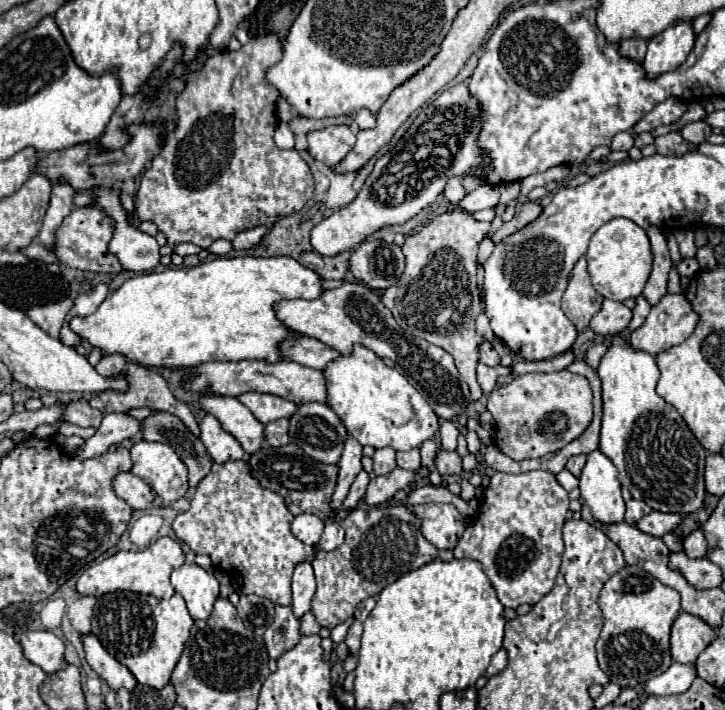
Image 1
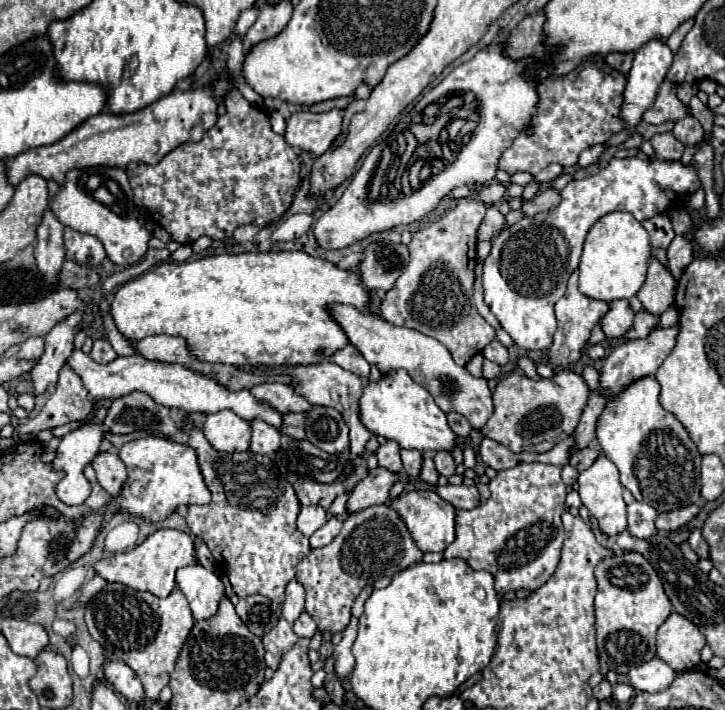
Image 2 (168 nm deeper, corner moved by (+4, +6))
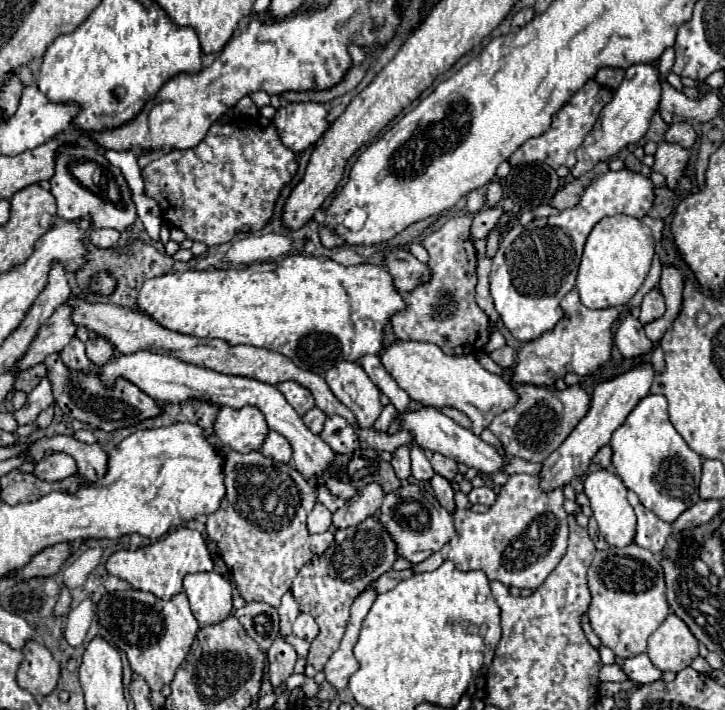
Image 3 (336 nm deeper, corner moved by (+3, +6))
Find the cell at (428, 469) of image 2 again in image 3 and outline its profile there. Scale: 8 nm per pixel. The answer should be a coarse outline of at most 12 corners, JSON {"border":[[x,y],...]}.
{"border":[[434,475],[430,485],[436,493],[436,499],[444,509],[452,513],[454,505],[454,491],[450,481]]}

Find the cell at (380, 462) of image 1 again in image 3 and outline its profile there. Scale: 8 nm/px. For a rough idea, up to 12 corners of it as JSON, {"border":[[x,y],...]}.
{"border":[[410,447],[392,453],[392,467],[398,479],[410,477]]}

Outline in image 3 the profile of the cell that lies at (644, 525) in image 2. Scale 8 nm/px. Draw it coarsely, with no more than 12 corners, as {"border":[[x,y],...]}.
{"border":[[644,505],[638,517],[634,543],[660,553],[672,525],[660,521]]}

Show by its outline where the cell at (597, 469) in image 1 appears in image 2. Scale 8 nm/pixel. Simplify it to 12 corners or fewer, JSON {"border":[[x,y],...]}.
{"border":[[605,455],[577,483],[605,535],[627,529],[619,471]]}

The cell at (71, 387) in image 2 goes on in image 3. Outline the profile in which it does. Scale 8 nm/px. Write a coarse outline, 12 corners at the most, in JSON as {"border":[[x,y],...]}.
{"border":[[74,337],[60,353],[70,371],[88,373],[84,343]]}

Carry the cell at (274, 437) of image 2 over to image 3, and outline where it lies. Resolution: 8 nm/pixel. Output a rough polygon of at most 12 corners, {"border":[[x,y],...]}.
{"border":[[268,431],[260,453],[288,463],[290,443],[276,431]]}

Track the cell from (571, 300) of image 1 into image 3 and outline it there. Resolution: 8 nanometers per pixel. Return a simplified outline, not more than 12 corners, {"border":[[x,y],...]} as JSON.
{"border":[[576,289],[564,319],[522,345],[516,383],[552,387],[610,359],[616,307],[588,309]]}

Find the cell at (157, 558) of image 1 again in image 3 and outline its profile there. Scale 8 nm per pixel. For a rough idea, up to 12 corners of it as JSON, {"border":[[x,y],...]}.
{"border":[[198,531],[116,551],[106,571],[168,601],[186,573],[212,571]]}

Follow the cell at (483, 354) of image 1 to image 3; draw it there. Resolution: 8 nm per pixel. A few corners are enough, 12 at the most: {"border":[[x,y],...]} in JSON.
{"border":[[508,345],[492,351],[494,363],[502,369],[514,365],[514,349]]}

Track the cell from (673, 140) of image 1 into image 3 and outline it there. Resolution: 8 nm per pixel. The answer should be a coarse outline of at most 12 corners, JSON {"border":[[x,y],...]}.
{"border":[[658,143],[654,171],[674,189],[688,163],[688,151],[676,143]]}

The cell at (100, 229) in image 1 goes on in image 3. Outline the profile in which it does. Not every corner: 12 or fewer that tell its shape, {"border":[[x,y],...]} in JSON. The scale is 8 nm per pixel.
{"border":[[92,229],[90,243],[100,249],[112,247],[120,233],[114,229]]}

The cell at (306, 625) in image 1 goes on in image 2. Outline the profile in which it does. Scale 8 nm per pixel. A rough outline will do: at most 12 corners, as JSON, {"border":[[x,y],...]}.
{"border":[[301,613],[293,623],[297,637],[311,639],[317,625],[309,613]]}

